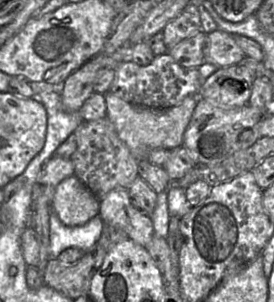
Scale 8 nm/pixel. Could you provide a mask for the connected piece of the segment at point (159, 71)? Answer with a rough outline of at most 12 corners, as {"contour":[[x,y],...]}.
{"contour":[[169,54],[119,64],[109,91],[166,109],[198,96],[197,68]]}

